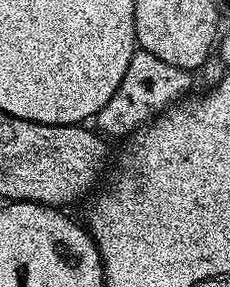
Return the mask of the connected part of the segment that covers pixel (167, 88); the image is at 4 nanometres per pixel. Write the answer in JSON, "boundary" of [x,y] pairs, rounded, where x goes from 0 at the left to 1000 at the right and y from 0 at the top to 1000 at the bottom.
{"boundary":[[[626,171],[596,174],[570,195],[565,226],[496,338],[478,341],[461,369],[409,408],[413,443],[448,470],[561,477],[578,460],[630,439],[674,401],[804,338],[835,293],[830,265],[839,261],[804,237],[709,216],[704,206]]]}

